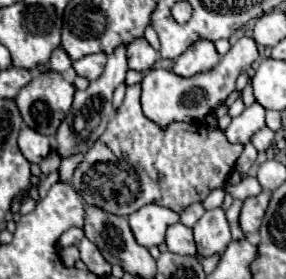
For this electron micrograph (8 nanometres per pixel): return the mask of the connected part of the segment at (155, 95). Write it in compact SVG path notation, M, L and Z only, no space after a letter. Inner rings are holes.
M242 36L218 62L214 70L196 74L192 78L176 76L170 70L152 68L148 74L144 74L140 86L142 86L142 110L146 118L150 118L154 124L166 128L172 122L202 122L212 106L222 104L228 94L236 88L236 78L242 70L248 70L252 62L258 58L258 48L252 38Z

